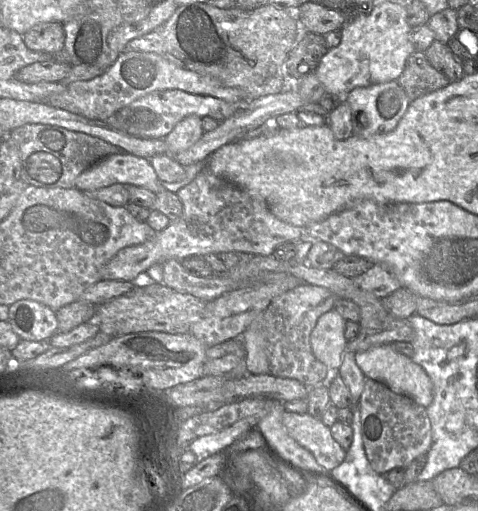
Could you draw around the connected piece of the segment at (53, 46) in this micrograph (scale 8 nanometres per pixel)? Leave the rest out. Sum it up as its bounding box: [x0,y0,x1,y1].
[23,22,65,53]

